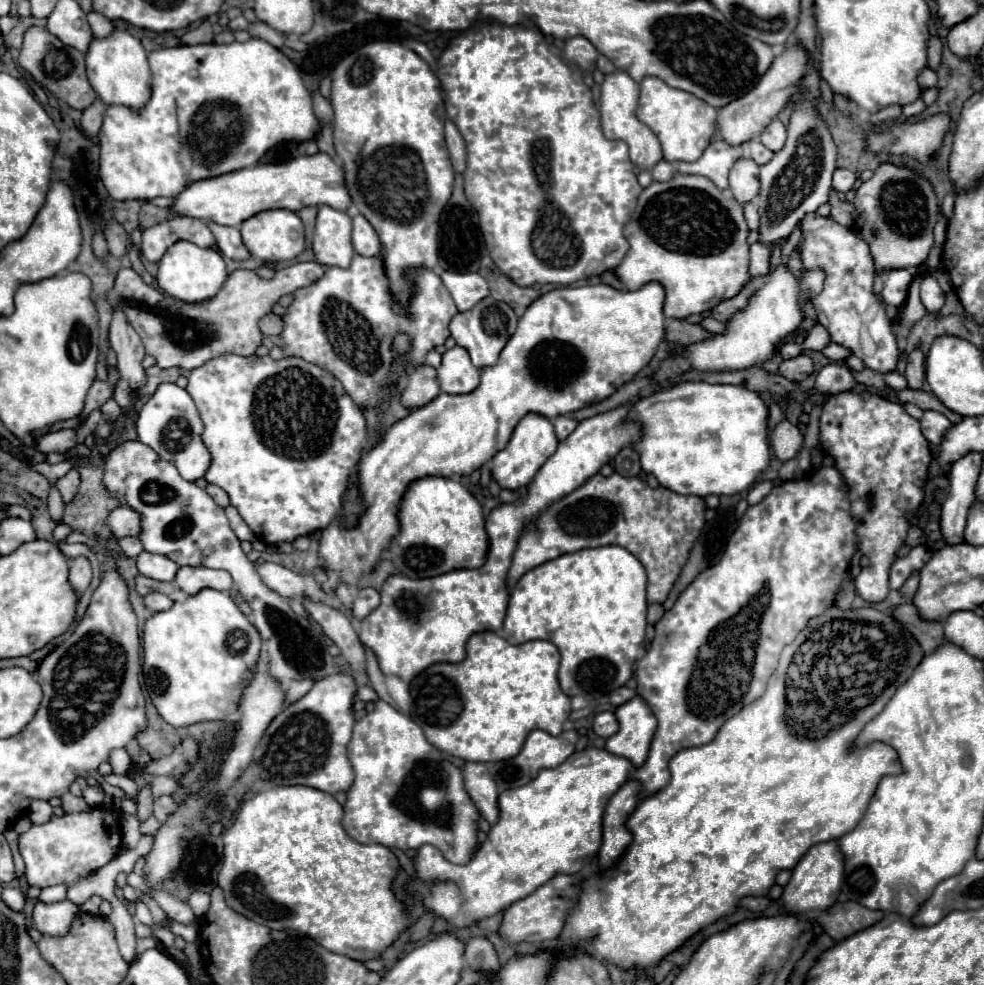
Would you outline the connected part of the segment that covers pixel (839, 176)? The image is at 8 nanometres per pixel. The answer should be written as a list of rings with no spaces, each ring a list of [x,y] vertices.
[[[837,168],[833,172],[833,190],[837,192],[847,192],[853,188],[857,176],[851,172],[851,170],[845,170],[845,168]]]

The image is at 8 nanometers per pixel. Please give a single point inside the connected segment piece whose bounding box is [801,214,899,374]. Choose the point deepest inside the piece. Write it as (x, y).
(855, 317)

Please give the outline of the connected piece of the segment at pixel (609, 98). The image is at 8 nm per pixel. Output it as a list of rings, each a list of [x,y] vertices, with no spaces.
[[[617,70],[607,74],[601,84],[601,100],[599,100],[601,126],[603,126],[603,134],[609,140],[623,140],[629,146],[629,158],[633,160],[635,166],[639,166],[641,170],[651,170],[663,158],[663,152],[655,134],[645,124],[641,124],[635,116],[637,98],[639,98],[639,84],[627,72]]]

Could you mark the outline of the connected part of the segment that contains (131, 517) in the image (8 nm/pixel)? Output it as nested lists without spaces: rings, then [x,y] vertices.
[[[119,506],[109,514],[107,520],[115,538],[123,536],[139,536],[141,532],[141,514],[131,506]]]

